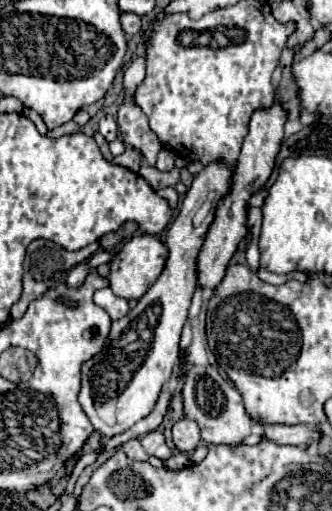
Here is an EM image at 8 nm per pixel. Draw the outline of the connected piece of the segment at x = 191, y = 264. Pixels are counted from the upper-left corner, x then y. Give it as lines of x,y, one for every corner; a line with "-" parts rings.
216,160
204,166
194,176
194,182
182,202
180,214
166,234
170,256
162,274
152,284
152,288
136,302
136,306
130,308
128,316
112,322
102,352
82,364
82,388
78,394
78,402
90,418
92,426
106,438
126,432
154,410
160,390
170,378
174,362
178,362
180,332
188,318
190,300
196,290
196,256
210,224
214,222
214,210
210,210
200,226
194,226
192,220
210,190
216,190
218,198
224,198
230,192
232,176
234,164
224,164
224,160

